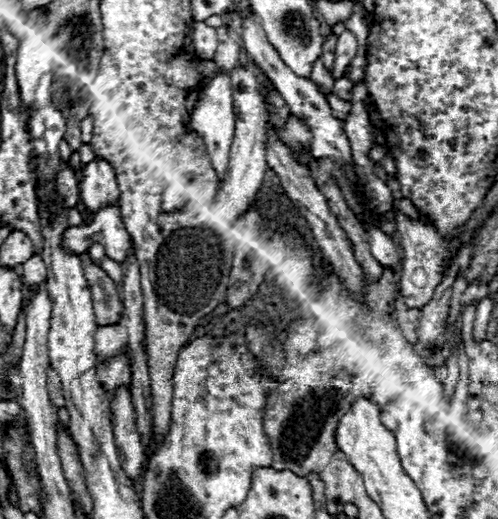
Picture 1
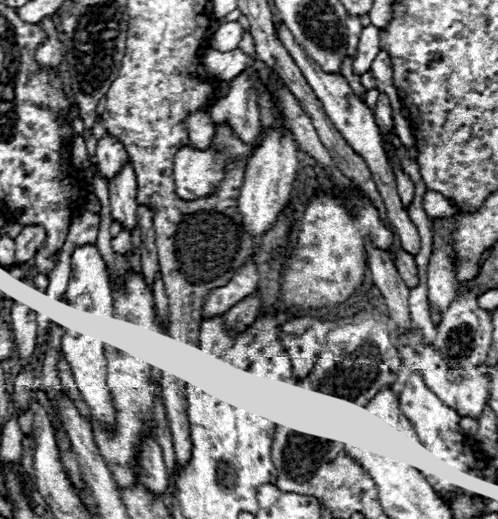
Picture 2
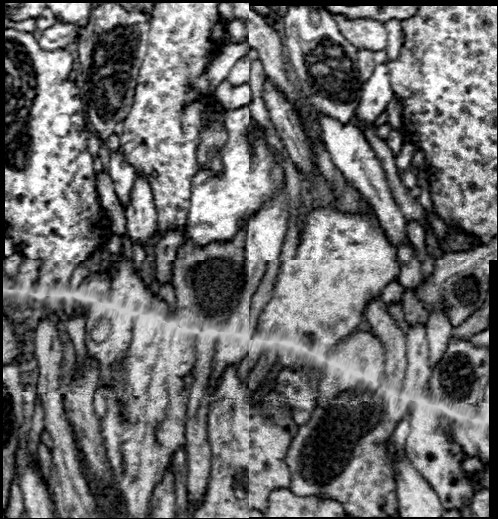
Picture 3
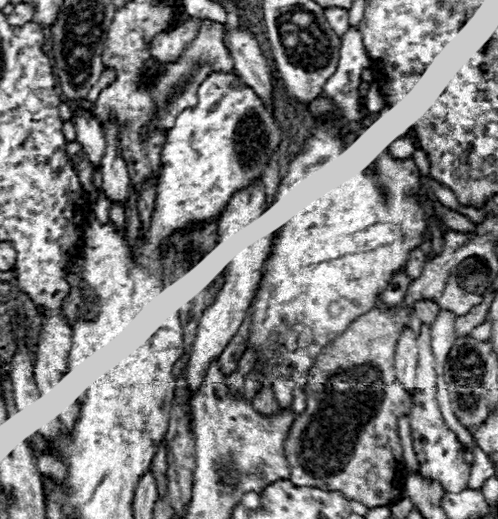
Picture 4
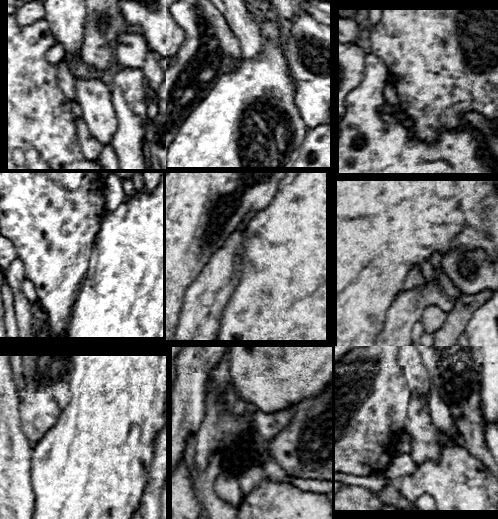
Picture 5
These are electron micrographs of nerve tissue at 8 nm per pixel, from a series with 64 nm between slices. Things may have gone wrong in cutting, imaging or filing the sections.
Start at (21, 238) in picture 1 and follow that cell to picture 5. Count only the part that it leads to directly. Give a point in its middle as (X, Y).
(4, 252)

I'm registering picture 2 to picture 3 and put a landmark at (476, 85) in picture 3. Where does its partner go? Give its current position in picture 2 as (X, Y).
(464, 47)

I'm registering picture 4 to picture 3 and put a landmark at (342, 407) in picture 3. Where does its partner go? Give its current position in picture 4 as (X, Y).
(338, 390)

